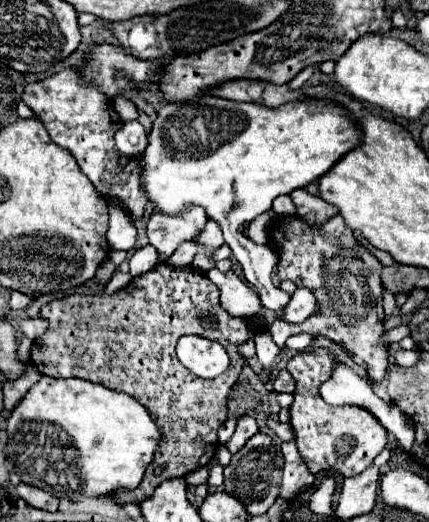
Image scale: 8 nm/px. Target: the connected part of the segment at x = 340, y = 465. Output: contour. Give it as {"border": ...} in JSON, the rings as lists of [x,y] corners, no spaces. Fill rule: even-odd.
{"border":[[[326,349],[304,351],[288,361],[286,369],[296,379],[294,405],[290,407],[290,425],[294,429],[294,441],[298,445],[298,451],[314,475],[334,469],[342,477],[354,477],[370,467],[374,457],[386,447],[388,433],[386,429],[382,429],[376,417],[366,413],[366,409],[350,405],[332,407],[324,403],[318,389],[330,377],[332,365],[334,355]]]}

